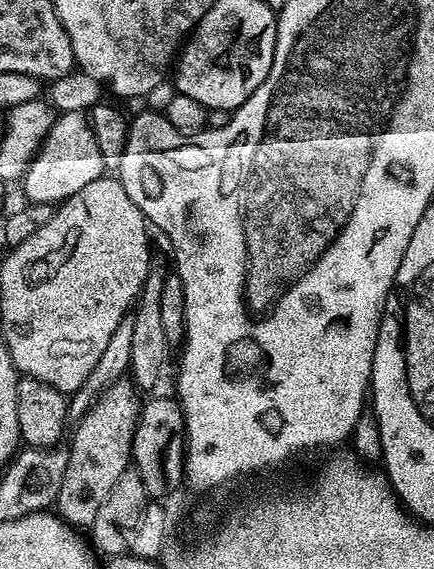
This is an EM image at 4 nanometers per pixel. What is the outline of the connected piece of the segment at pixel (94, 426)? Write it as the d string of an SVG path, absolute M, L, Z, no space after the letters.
M121 379L92 404L76 423L72 446L67 446L66 475L54 502L55 512L73 527L90 527L114 485L130 469L134 431L140 418L141 394L131 380Z

